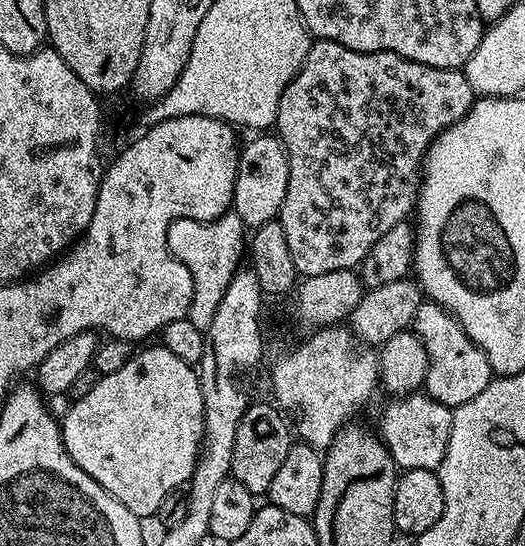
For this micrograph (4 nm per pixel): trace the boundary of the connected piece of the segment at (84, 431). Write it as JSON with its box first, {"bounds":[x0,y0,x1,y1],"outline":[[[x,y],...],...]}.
{"bounds":[61,343,205,519],"outline":[[[161,343],[140,353],[139,350],[132,352],[125,367],[102,374],[93,391],[84,398],[72,400],[71,409],[61,417],[65,451],[69,451],[73,463],[77,463],[85,475],[97,479],[109,495],[125,503],[125,507],[141,519],[154,518],[165,495],[182,490],[190,482],[199,448],[203,446],[204,427],[205,403],[198,372]]]}

